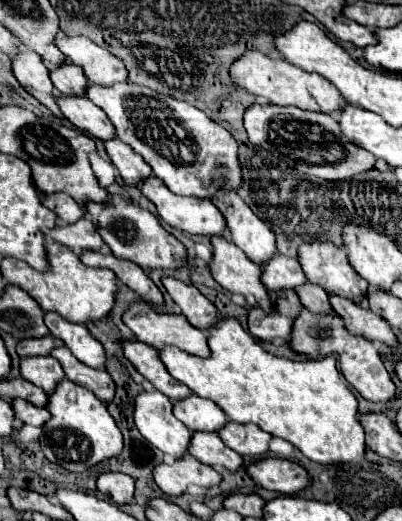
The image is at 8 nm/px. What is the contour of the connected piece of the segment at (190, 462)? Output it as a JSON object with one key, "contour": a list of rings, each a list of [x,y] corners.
{"contour":[[[184,454],[184,458],[176,458],[174,464],[158,464],[154,468],[154,482],[166,496],[180,496],[184,494],[184,488],[188,484],[198,484],[202,488],[210,488],[214,484],[220,484],[222,476],[202,464],[200,460],[192,458],[190,454]]]}

